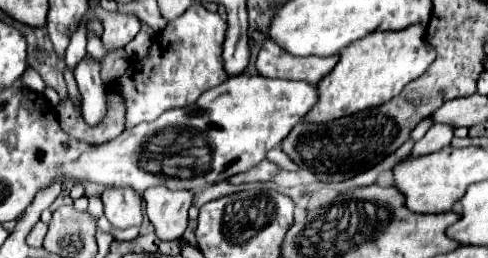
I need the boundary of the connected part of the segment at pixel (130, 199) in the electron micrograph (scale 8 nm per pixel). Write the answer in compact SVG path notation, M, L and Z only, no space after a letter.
M105 189L103 195L105 217L117 229L127 229L133 225L141 225L141 197L133 189Z

